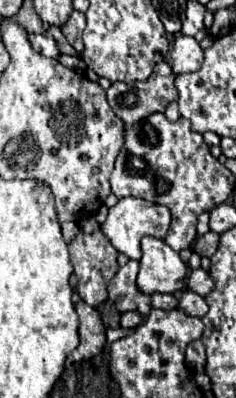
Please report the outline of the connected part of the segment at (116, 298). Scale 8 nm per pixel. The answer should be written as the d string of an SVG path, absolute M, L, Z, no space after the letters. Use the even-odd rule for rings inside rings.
M128 261L126 265L122 265L114 275L114 279L108 283L108 297L120 313L138 311L142 317L146 317L152 309L150 295L138 289L136 275L138 275L138 261Z

